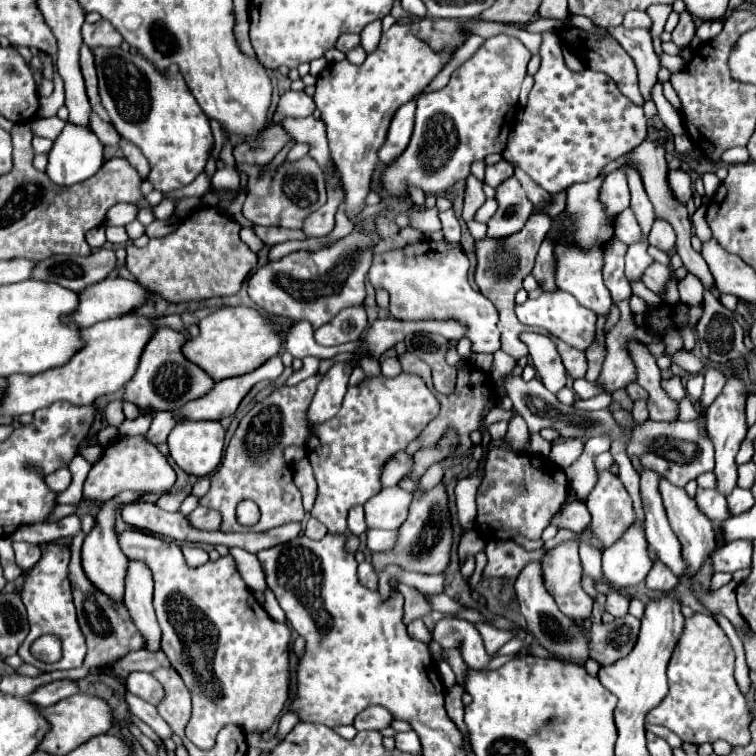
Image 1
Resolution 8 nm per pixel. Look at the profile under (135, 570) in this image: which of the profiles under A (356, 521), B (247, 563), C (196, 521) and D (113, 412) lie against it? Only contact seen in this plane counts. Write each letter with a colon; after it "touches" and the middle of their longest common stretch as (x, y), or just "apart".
A: apart
B: apart
C: apart
D: apart

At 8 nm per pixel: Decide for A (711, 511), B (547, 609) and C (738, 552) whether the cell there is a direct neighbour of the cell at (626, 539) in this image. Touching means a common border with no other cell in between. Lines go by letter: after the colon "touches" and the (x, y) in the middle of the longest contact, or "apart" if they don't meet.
A: apart
B: apart
C: apart

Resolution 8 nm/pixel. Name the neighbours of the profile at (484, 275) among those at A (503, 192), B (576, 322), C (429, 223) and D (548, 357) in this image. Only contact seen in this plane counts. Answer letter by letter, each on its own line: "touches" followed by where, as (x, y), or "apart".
A: touches (512, 233)
B: touches (519, 320)
C: apart
D: touches (523, 341)

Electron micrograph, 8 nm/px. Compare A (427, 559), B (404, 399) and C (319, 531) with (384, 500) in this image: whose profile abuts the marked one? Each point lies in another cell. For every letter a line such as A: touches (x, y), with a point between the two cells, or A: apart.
A: touches (408, 511)
B: touches (372, 497)
C: apart

